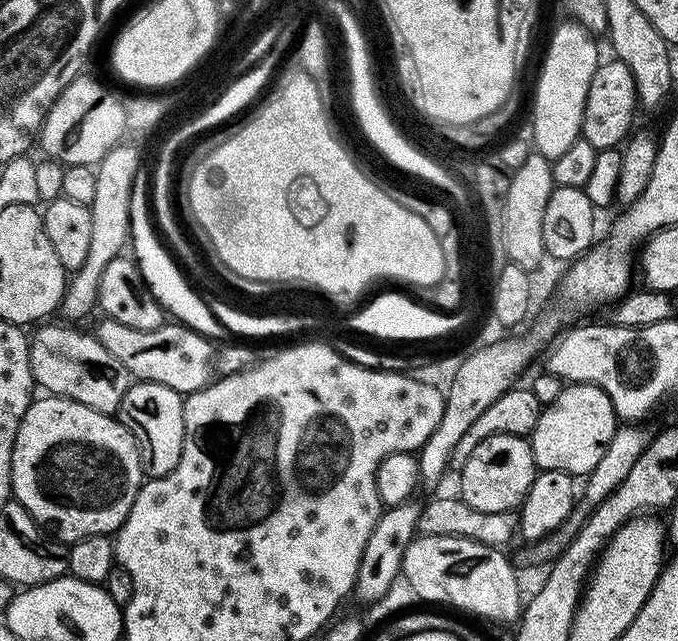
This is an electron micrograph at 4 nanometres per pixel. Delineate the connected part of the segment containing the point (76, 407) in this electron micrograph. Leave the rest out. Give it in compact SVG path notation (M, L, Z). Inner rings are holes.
M44 394L41 397L41 400L40 397L33 399L32 403L28 405L26 414L18 426L18 434L14 438L14 446L12 447L12 496L32 515L45 533L51 534L65 546L74 545L88 536L108 536L119 532L126 522L126 514L130 514L130 506L134 506L134 498L138 494L140 485L146 479L144 468L140 465L140 451L136 445L136 440L130 434L127 426L121 424L115 415L99 412L77 400L65 400L62 396Z

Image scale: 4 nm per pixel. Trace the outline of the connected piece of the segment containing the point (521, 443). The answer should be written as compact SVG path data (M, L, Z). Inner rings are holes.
M494 434L478 442L478 446L474 446L470 453L470 458L466 458L466 466L459 468L458 495L466 502L466 506L474 506L474 510L486 510L486 514L510 512L523 504L537 471L536 455L525 437Z

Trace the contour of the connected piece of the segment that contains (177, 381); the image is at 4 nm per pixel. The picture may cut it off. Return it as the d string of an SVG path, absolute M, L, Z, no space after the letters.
M101 319L101 324L94 328L94 334L118 362L127 370L129 377L135 378L140 382L149 384L161 384L170 386L176 392L187 394L196 392L204 388L213 379L214 376L214 348L211 348L209 337L202 336L194 329L186 327L179 322L166 322L158 330L134 330L130 326L122 326L122 322Z

